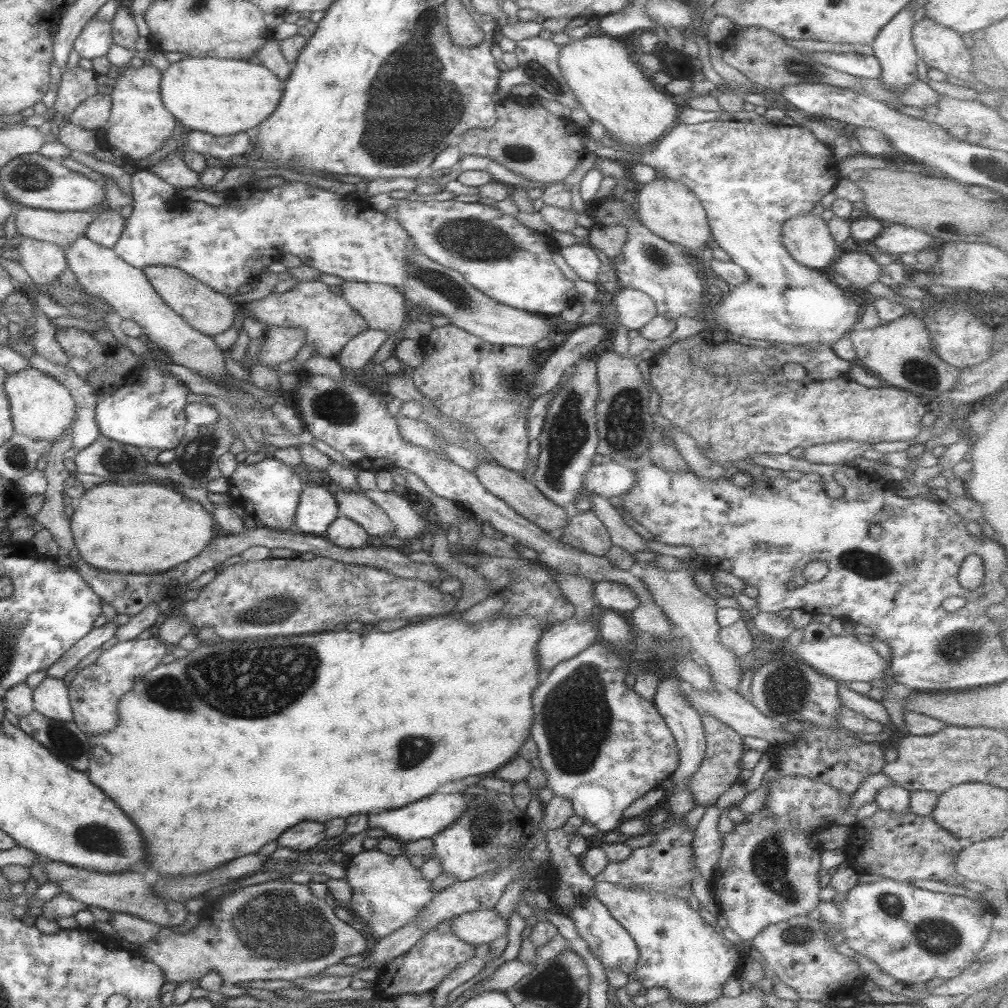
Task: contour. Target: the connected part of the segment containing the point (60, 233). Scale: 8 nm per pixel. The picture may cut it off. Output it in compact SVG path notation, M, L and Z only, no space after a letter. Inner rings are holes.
M20 206L13 213L13 224L16 234L67 250L71 242L83 235L86 224L103 211L55 212Z

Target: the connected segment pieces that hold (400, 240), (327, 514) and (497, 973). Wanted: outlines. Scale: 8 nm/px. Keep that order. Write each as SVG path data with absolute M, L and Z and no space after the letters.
M130 173L130 180L132 210L124 219L123 230L112 247L113 254L128 266L141 270L147 266L169 266L181 270L210 290L228 297L237 294L241 285L254 282L271 262L285 254L297 257L303 266L337 276L344 282L383 284L398 289L405 280L409 256L415 250L391 212L363 211L353 196L341 196L300 181L286 182L249 196L245 194L245 198L239 197L221 207L183 199L173 203L153 200L151 208L151 174Z
M304 484L295 509L293 530L303 535L324 537L337 511L331 485Z
M516 958L505 961L494 968L494 971L489 976L480 980L480 991L499 991L503 993L510 986L513 986L518 980L521 980L534 966L535 960L525 964Z

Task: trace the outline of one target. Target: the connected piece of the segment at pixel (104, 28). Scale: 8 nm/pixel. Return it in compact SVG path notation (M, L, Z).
M94 15L73 41L72 49L80 58L91 60L105 55L112 42L110 21L98 21Z

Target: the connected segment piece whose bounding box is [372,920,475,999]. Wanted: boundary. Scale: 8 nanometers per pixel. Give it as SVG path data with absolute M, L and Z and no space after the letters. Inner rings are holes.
M443 920L424 934L415 946L389 959L379 972L372 989L378 997L384 999L395 998L400 994L431 992L454 968L473 956L474 948L475 946L457 940L448 927L448 920Z

